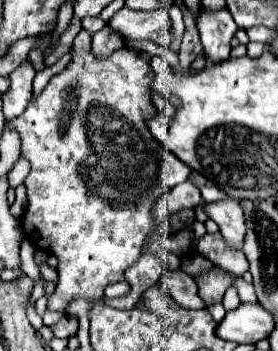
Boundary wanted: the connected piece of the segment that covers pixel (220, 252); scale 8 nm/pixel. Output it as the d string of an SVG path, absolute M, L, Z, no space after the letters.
M220 231L218 233L206 233L198 241L198 253L204 255L206 259L210 259L214 265L230 271L236 277L242 277L248 271L248 259L244 257L244 253L230 249Z

